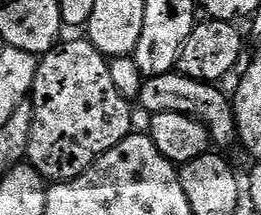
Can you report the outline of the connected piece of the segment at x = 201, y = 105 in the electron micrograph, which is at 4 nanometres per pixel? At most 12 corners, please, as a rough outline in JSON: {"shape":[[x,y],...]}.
{"shape":[[179,72],[146,77],[136,104],[195,119],[214,146],[238,140],[230,94]]}

